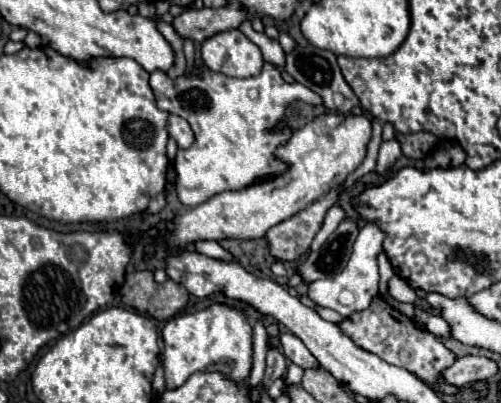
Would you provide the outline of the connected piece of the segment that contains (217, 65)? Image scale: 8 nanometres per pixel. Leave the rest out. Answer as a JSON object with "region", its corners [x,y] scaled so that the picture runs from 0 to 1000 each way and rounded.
{"region":[[[473,69],[413,94],[401,139],[417,174],[465,194],[509,189],[525,164],[521,124]]]}

